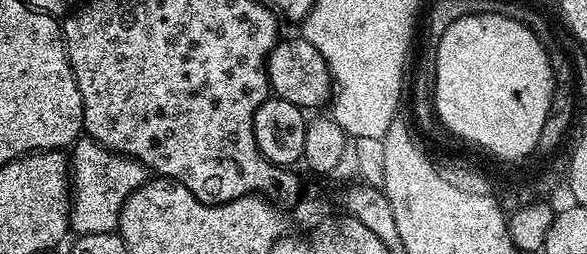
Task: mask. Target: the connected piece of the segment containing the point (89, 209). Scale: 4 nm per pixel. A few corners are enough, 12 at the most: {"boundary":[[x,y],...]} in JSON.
{"boundary":[[89,136],[72,147],[70,230],[115,233],[148,180],[135,158]]}

